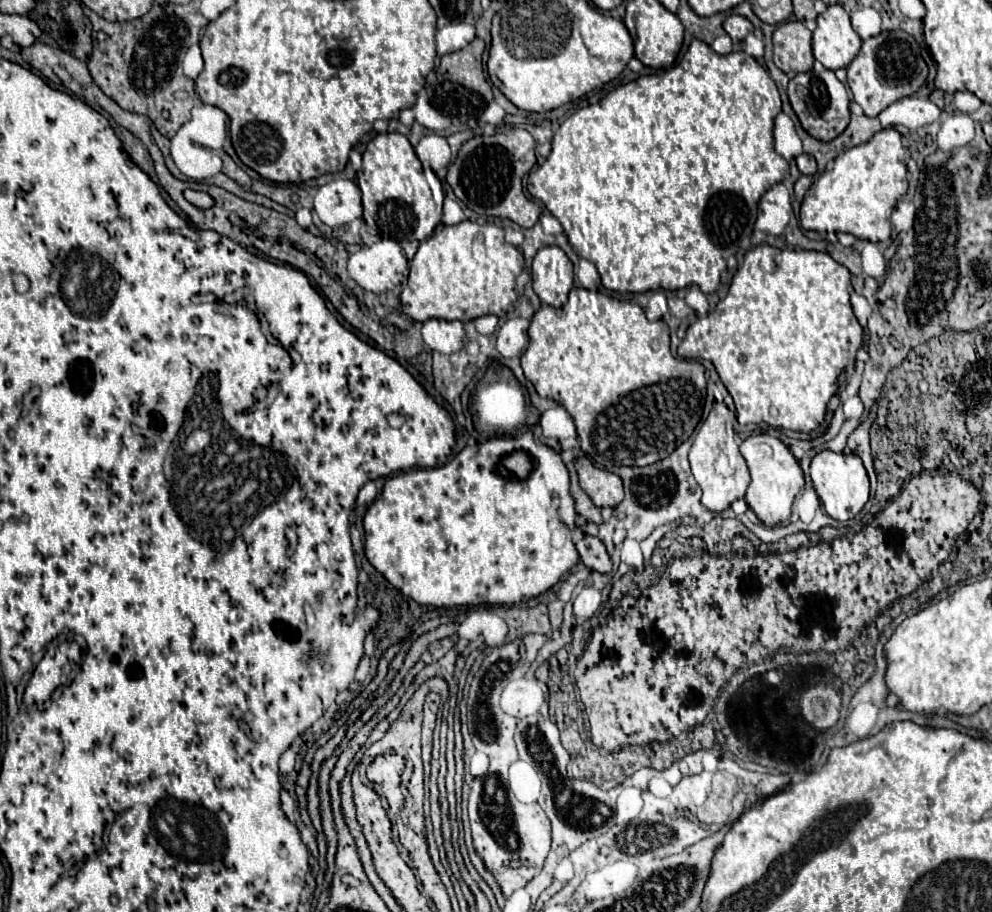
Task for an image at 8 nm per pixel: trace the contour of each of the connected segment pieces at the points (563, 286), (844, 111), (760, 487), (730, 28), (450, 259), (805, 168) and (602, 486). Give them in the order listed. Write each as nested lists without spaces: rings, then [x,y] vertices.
[[[543,247],[533,259],[531,277],[533,291],[539,295],[541,303],[561,307],[573,289],[573,263],[559,247]]]
[[[823,69],[821,73],[817,71],[807,71],[807,73],[797,73],[787,87],[791,107],[795,115],[799,117],[801,127],[815,139],[819,141],[831,141],[837,135],[845,131],[849,125],[851,113],[849,113],[849,93],[845,85],[835,77],[833,71]]]
[[[761,433],[751,435],[741,443],[741,455],[745,457],[747,467],[751,471],[751,483],[745,493],[745,501],[753,509],[757,519],[763,525],[779,525],[789,521],[793,499],[805,487],[803,471],[793,453],[789,451],[789,447],[781,443],[777,437]]]
[[[729,15],[723,23],[727,35],[733,39],[733,43],[741,43],[751,31],[753,31],[753,25],[747,17],[741,17],[741,15]]]
[[[461,221],[451,227],[443,227],[439,233],[423,241],[411,261],[411,271],[409,271],[407,283],[401,293],[401,305],[403,311],[423,323],[433,317],[441,317],[445,321],[471,321],[473,317],[481,315],[505,315],[509,307],[517,301],[517,291],[515,291],[515,279],[523,271],[523,253],[519,253],[517,247],[505,241],[503,229],[497,227],[493,222],[479,224],[476,221]]]
[[[807,153],[799,155],[799,157],[797,157],[797,167],[799,167],[799,171],[801,171],[803,175],[815,175],[815,171],[817,171],[815,157],[813,157],[813,155],[807,155]]]
[[[587,457],[575,461],[581,489],[597,507],[617,507],[623,501],[623,481],[619,475],[593,467]]]

